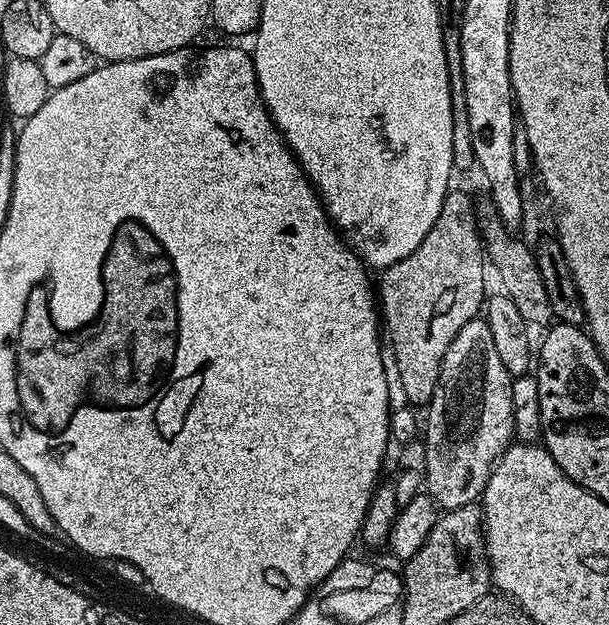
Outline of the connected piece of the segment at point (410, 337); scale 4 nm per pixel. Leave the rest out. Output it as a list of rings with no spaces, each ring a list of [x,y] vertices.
[[[453,187],[442,202],[442,210],[438,210],[438,222],[430,226],[430,234],[422,238],[418,250],[414,250],[414,254],[406,254],[402,262],[394,262],[394,266],[379,273],[378,312],[382,317],[387,343],[388,340],[392,343],[392,352],[396,355],[396,372],[400,375],[401,386],[404,387],[403,399],[409,405],[431,404],[432,395],[438,386],[440,367],[446,358],[450,342],[454,342],[454,338],[458,338],[458,330],[462,330],[466,322],[477,319],[485,307],[486,249],[482,243],[480,226],[476,222],[476,210],[477,205],[472,204],[471,198],[462,189]]]

